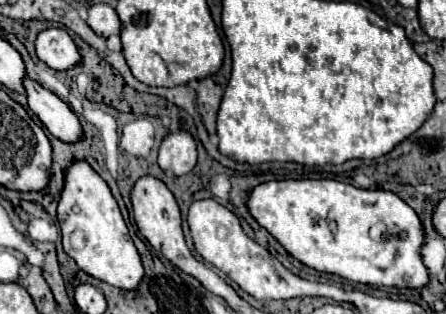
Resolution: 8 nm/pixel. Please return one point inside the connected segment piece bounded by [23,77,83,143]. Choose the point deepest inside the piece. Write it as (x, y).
(54, 113)

